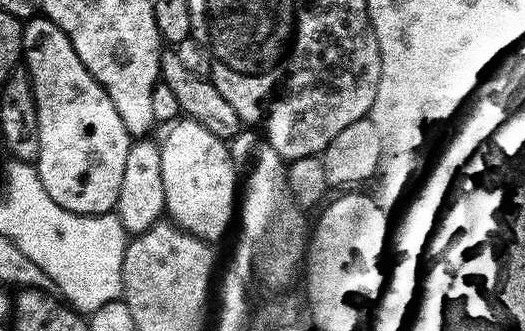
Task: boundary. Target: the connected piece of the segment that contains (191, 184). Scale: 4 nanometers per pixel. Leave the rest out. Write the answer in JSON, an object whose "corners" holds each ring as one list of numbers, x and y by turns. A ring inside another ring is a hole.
{"corners":[[186,118,176,119,167,129,158,145,166,215,171,215,170,223,181,230,200,240,215,242,223,227,233,220,237,208,237,170,231,161,228,141,209,134,201,122]]}

